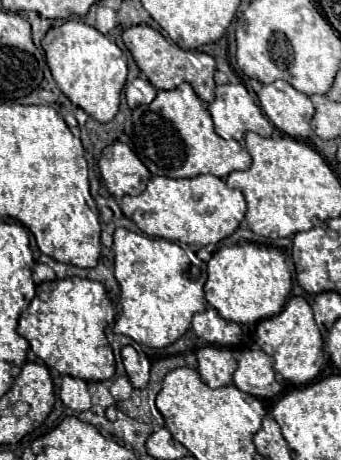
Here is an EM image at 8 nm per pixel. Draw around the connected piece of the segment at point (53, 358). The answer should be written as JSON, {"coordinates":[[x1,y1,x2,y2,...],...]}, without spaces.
{"coordinates":[[69,277,37,285,37,295,21,313,17,333,25,337,31,351,61,375,79,377,83,381,107,381,115,375,115,359,105,336,109,320,115,320,116,311,99,281]]}

